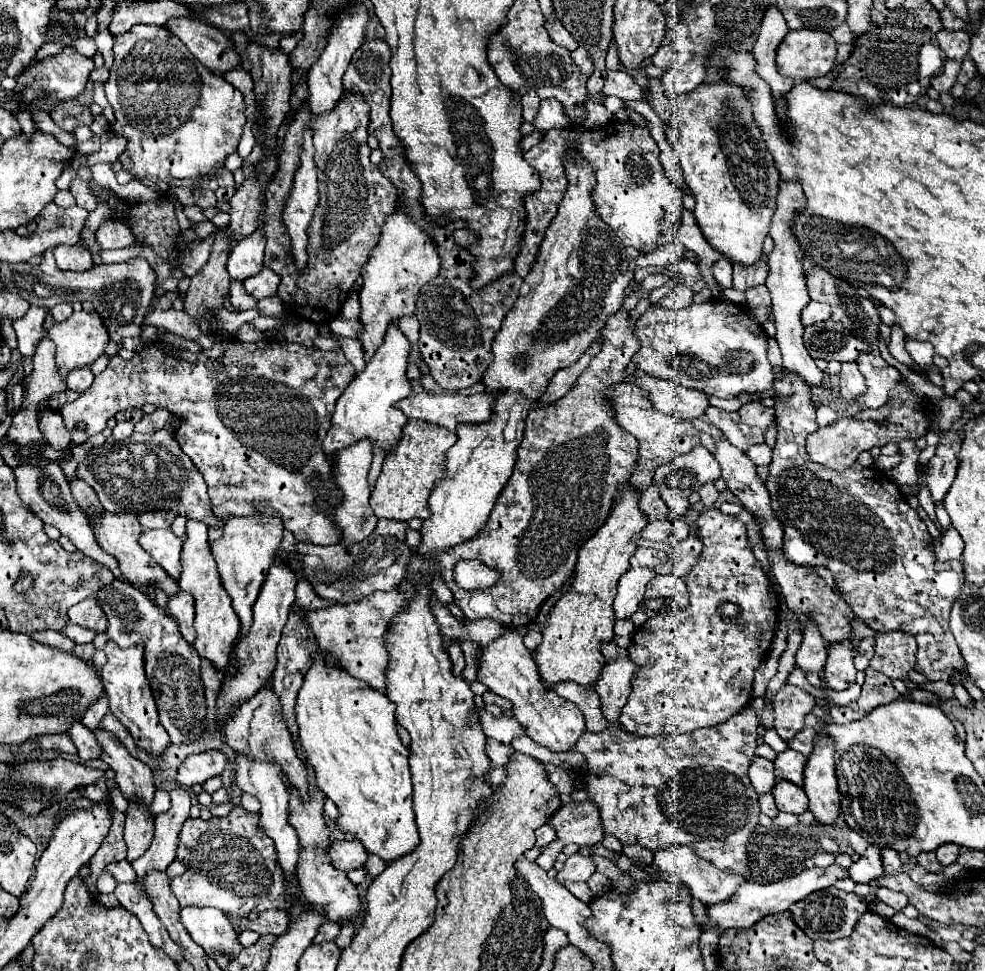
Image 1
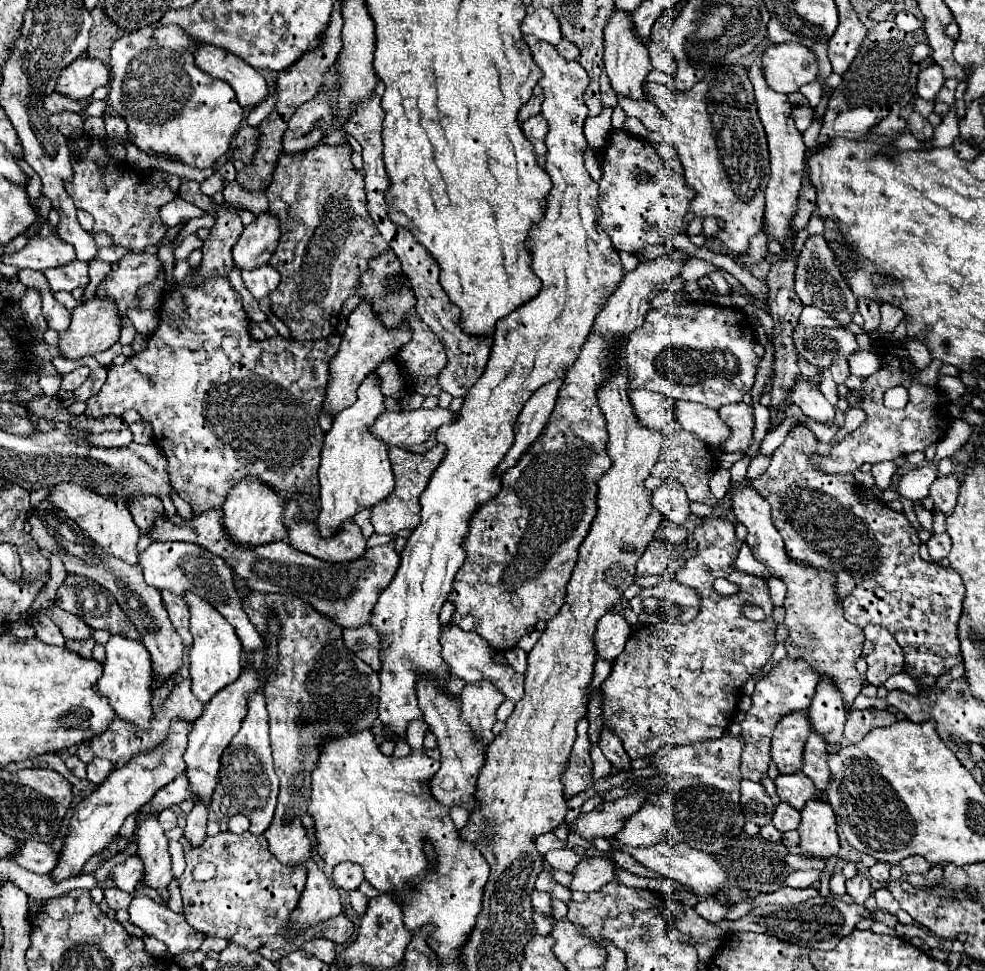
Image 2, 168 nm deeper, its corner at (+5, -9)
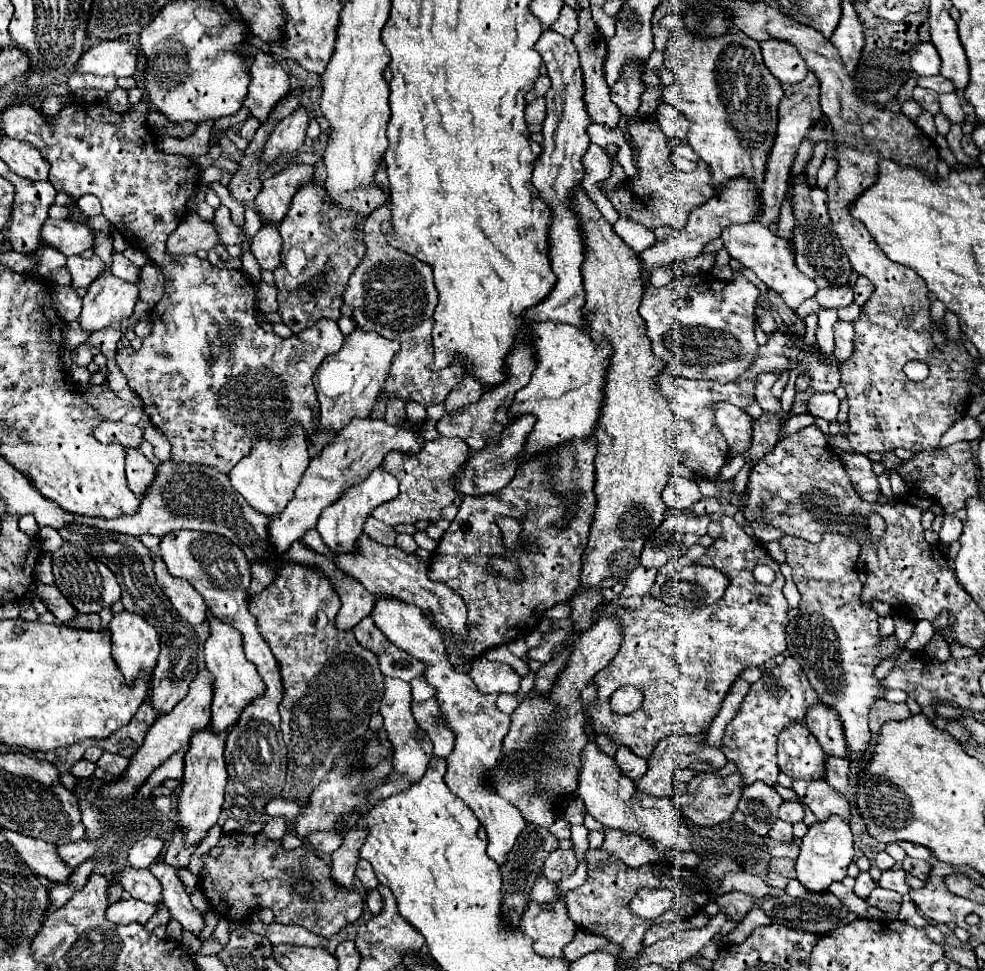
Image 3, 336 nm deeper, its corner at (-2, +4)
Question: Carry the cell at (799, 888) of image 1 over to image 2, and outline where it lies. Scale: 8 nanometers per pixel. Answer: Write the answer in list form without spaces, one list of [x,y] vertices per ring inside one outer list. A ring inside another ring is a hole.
[[[713,898],[699,900],[697,906],[695,906],[695,910],[697,910],[705,920],[709,920],[709,922],[721,922],[721,920],[725,920],[727,914],[729,914],[729,908],[731,908],[731,904],[719,904],[719,902],[715,902]]]

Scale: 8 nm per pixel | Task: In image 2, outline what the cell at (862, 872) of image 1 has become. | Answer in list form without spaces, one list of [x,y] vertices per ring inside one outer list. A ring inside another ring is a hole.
[[[859,872],[855,878],[847,880],[847,894],[853,898],[855,904],[863,904],[871,896],[871,892],[873,892],[871,882],[863,872]]]

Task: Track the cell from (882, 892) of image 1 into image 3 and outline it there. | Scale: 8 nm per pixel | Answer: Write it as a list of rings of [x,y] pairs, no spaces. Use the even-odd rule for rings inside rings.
[[[888,869],[888,871],[882,871],[878,885],[884,887],[884,889],[898,891],[900,895],[906,895],[910,891],[910,887],[906,883],[906,871],[904,869]]]

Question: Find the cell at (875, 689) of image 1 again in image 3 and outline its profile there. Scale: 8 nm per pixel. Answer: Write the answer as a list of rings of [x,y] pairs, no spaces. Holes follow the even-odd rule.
[[[878,699],[870,707],[870,731],[872,735],[878,735],[880,727],[886,721],[904,721],[908,717],[910,717],[910,709],[906,707],[906,703],[890,703],[886,699]]]

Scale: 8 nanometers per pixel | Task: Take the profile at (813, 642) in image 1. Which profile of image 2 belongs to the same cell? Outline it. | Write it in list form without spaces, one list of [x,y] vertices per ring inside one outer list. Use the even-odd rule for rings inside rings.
[[[783,658],[777,666],[769,670],[769,674],[755,684],[755,692],[751,696],[753,704],[741,722],[741,738],[745,740],[745,748],[741,754],[741,776],[753,782],[761,782],[761,778],[767,772],[767,766],[771,762],[771,732],[777,724],[777,720],[793,710],[807,710],[811,706],[811,700],[815,696],[815,688],[819,682],[819,674],[811,670],[807,662],[795,660],[795,658]]]

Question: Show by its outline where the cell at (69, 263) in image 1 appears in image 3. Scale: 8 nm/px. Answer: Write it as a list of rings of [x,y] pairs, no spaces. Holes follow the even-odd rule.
[[[92,255],[90,259],[82,257],[68,257],[68,269],[72,273],[72,287],[88,287],[102,271],[104,271],[104,261],[100,261],[98,255]]]

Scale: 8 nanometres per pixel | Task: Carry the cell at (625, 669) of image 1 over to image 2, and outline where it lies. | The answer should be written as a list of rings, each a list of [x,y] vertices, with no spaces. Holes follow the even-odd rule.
[[[603,726],[603,728],[601,728],[599,748],[603,750],[605,758],[607,758],[613,766],[617,766],[619,770],[629,770],[631,760],[629,760],[629,756],[627,756],[627,754],[625,754],[625,750],[623,750],[621,740],[619,740],[619,738],[615,738],[613,730],[607,730],[607,726]]]

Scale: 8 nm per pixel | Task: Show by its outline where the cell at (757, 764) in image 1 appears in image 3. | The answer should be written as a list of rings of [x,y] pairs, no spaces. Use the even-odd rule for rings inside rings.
[[[756,781],[744,787],[742,801],[746,803],[738,803],[738,809],[746,815],[748,829],[760,837],[766,837],[778,821],[778,807],[782,803],[782,797],[774,787]]]

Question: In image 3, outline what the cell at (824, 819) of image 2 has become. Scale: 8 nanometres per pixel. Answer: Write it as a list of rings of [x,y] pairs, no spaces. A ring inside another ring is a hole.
[[[834,815],[824,823],[818,821],[808,827],[808,833],[800,845],[800,855],[796,859],[796,879],[810,893],[824,893],[834,881],[842,881],[846,877],[846,869],[852,861],[854,861],[854,847],[850,827],[848,823],[840,821],[840,817]]]

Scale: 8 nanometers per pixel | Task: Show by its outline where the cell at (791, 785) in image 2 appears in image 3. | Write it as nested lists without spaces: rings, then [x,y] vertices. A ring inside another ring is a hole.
[[[794,781],[794,793],[812,809],[818,821],[826,821],[832,815],[850,821],[850,803],[848,799],[834,791],[826,781]]]

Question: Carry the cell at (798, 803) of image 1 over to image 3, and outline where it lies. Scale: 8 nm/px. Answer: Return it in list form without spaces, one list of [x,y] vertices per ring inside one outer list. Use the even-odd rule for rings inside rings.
[[[784,801],[780,805],[780,819],[788,821],[788,823],[800,823],[804,817],[804,809],[800,803],[796,801]]]

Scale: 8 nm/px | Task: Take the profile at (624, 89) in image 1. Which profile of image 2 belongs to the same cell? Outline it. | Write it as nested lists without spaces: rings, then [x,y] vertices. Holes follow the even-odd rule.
[[[621,94],[617,96],[619,106],[625,110],[627,116],[635,116],[639,118],[647,130],[659,130],[661,120],[659,120],[659,108],[653,106],[649,100],[633,100],[633,98],[621,98]]]

